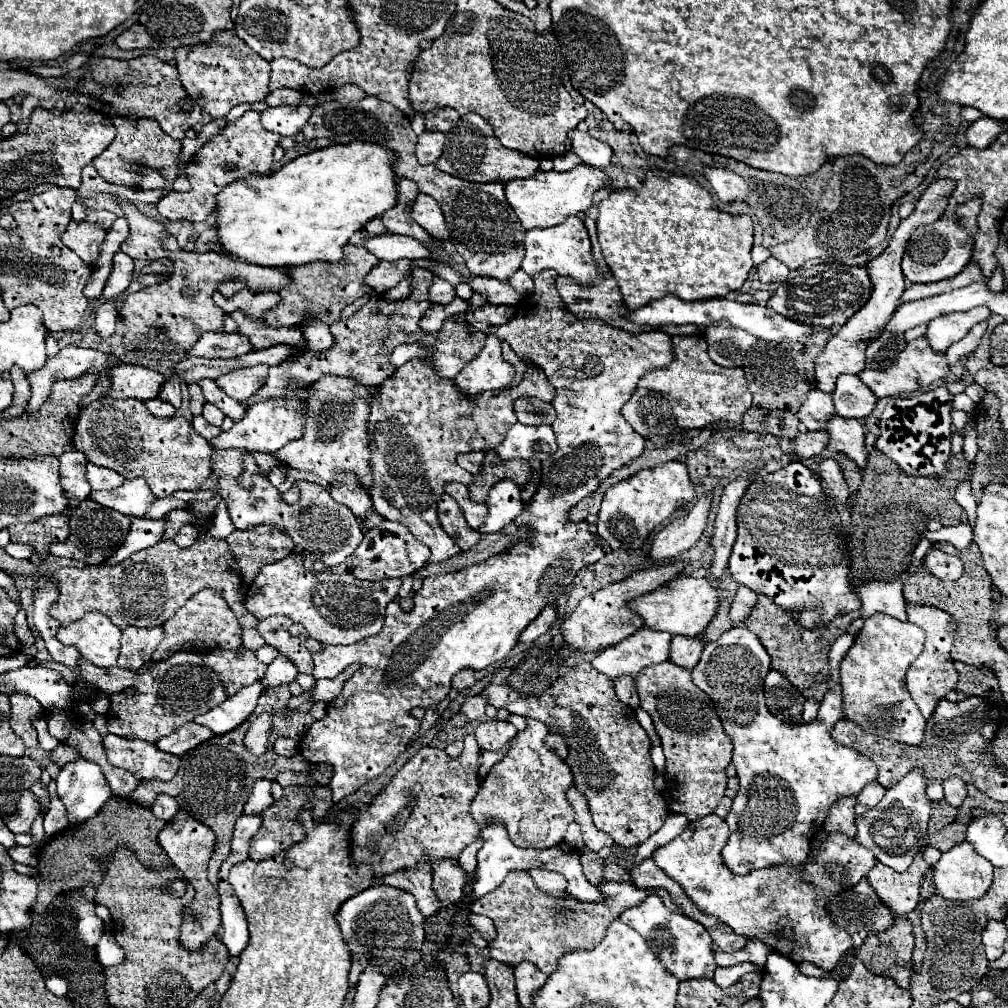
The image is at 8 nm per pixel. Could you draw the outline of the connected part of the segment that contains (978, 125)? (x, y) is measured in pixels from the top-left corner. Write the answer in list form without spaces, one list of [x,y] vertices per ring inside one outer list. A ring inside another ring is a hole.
[[[987,116],[973,122],[967,130],[967,142],[973,148],[987,148],[991,146],[1001,132],[1007,130],[1007,122],[1003,120],[991,120]]]

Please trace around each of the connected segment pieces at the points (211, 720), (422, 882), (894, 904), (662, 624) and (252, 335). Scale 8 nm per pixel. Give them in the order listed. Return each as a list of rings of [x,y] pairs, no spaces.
[[[255,682],[239,690],[235,696],[227,698],[223,704],[215,706],[213,710],[197,716],[195,722],[211,728],[215,734],[227,734],[235,730],[237,726],[241,726],[251,716],[261,692],[263,692],[263,684]]]
[[[419,864],[419,868],[403,868],[403,872],[393,872],[391,876],[383,876],[383,882],[411,892],[425,918],[437,912],[439,902],[437,902],[435,890],[431,886],[433,884],[431,864]]]
[[[917,852],[913,864],[901,874],[881,862],[875,862],[867,880],[881,902],[887,904],[895,916],[905,916],[919,902],[919,888],[927,870],[929,866],[923,860],[923,852]]]
[[[677,576],[669,584],[657,588],[651,594],[645,594],[641,598],[635,598],[631,602],[631,608],[645,620],[645,626],[669,632],[669,634],[683,634],[683,636],[697,636],[701,634],[709,622],[715,618],[717,608],[721,604],[721,594],[707,578],[693,578],[693,576]]]
[[[239,310],[231,312],[229,316],[237,322],[239,332],[251,340],[253,350],[263,350],[263,348],[275,346],[279,342],[285,342],[289,346],[303,344],[303,334],[299,332],[299,328],[271,328],[263,320],[255,320],[251,316],[245,316]]]

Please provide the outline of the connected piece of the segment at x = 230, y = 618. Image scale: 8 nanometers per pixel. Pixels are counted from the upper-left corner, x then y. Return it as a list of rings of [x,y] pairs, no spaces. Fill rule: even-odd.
[[[205,588],[205,590],[197,592],[193,598],[189,598],[185,602],[185,606],[181,606],[175,612],[175,616],[171,616],[163,624],[163,630],[165,630],[165,640],[155,648],[155,654],[153,654],[155,662],[165,660],[171,654],[171,648],[177,644],[205,644],[205,652],[229,650],[229,648],[241,646],[241,626],[239,626],[235,614],[227,606],[227,602],[211,588]]]

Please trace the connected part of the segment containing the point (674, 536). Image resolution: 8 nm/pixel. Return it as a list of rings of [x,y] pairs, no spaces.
[[[707,494],[687,510],[681,518],[665,526],[653,540],[651,558],[653,560],[673,560],[679,554],[687,552],[705,532],[707,518],[713,506],[713,494]]]

